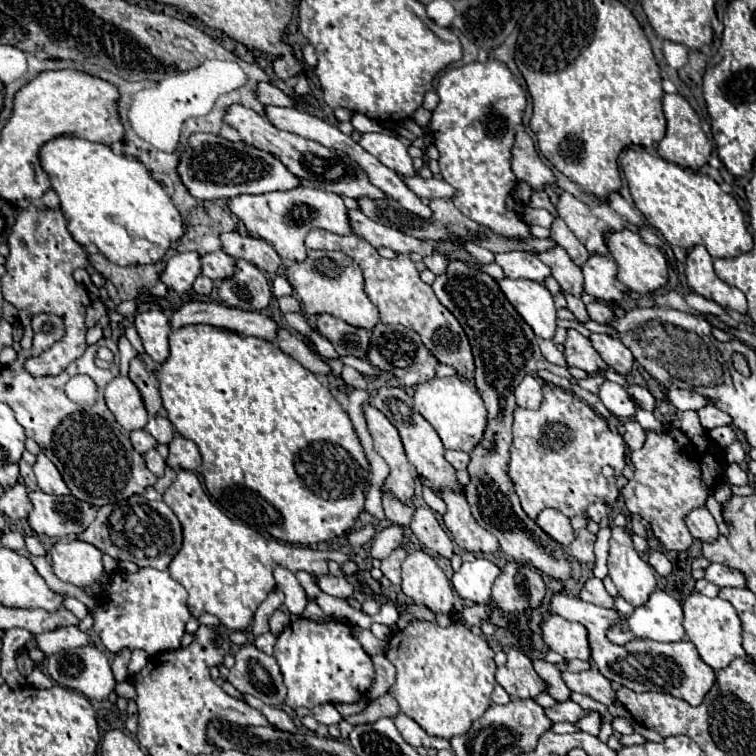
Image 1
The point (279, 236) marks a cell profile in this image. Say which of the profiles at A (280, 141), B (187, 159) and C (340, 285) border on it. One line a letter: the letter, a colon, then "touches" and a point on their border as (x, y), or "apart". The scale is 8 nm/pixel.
A: touches (322, 189)
B: touches (263, 193)
C: touches (299, 261)

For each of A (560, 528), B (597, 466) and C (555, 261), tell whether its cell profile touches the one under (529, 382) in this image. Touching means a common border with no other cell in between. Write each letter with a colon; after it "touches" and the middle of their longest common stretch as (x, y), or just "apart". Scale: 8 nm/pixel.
A: apart
B: touches (538, 407)
C: apart

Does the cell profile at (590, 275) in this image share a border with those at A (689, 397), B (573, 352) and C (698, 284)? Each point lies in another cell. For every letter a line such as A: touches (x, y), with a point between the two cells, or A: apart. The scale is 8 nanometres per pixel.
A: apart
B: apart
C: apart

